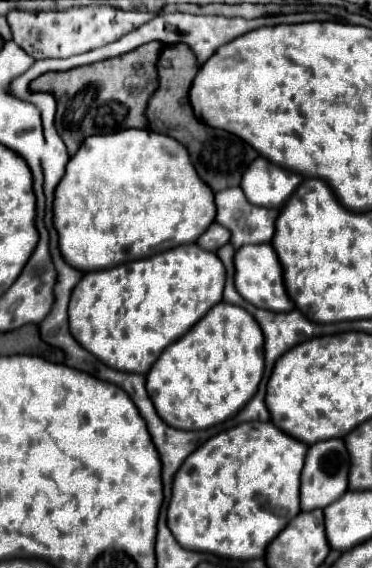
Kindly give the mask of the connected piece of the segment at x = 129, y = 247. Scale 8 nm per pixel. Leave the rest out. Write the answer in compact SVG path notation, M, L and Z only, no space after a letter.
M149 130L89 136L69 160L53 200L53 226L59 234L59 252L63 260L79 272L107 270L129 260L191 244L213 224L213 220L215 206L211 206L211 190L207 190L195 174L185 146Z

